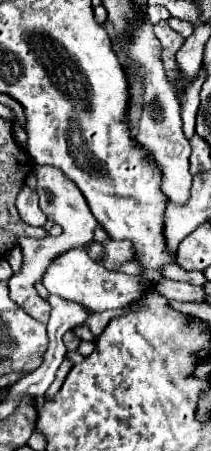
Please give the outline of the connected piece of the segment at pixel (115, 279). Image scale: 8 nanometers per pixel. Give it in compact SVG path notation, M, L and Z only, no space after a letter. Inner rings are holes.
M73 248L71 252L59 256L43 276L43 286L49 290L49 294L57 294L87 308L89 314L99 314L117 306L127 306L131 304L131 300L137 300L139 292L143 292L143 280L139 280L139 276L111 272L99 262L91 260L83 248Z

